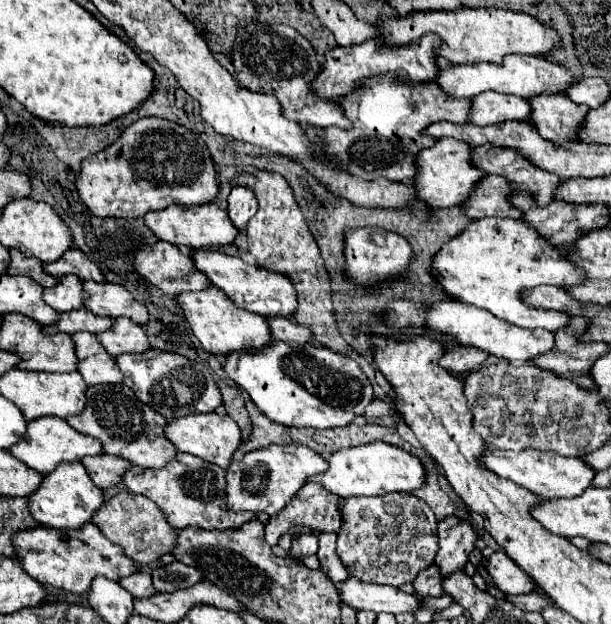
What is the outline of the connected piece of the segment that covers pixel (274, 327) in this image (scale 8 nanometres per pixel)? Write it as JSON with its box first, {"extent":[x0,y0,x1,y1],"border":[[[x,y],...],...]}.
{"extent":[268,317,314,343],"border":[[[268,317],[268,325],[270,325],[272,339],[298,341],[298,343],[314,341],[312,333],[308,333],[304,327],[296,325],[292,319],[286,319],[286,317]]]}

